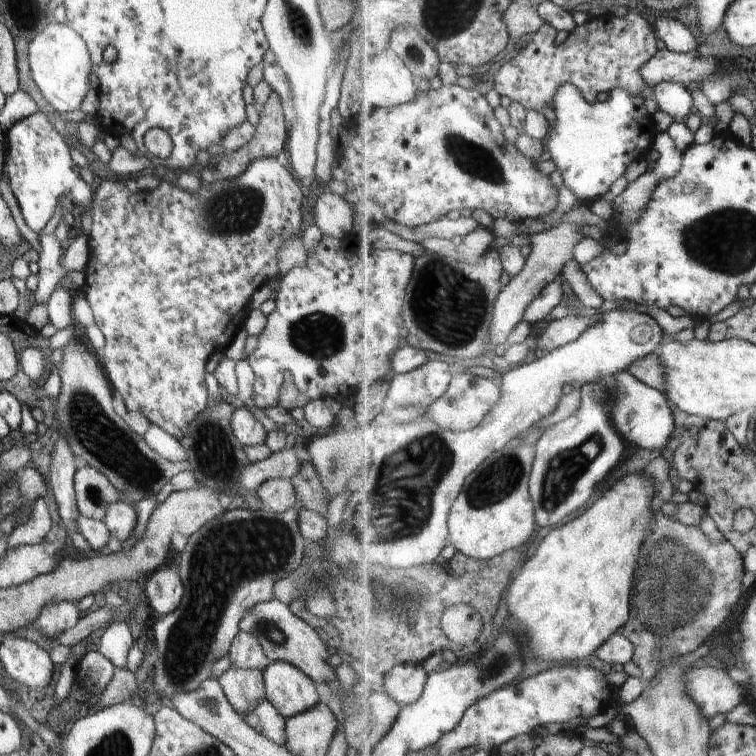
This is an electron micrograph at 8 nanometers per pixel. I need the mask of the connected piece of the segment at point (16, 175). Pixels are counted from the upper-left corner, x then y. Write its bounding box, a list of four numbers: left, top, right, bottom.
[2,112,94,234]

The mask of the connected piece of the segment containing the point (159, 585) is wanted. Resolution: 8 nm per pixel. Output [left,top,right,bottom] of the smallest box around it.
[144,565,184,615]

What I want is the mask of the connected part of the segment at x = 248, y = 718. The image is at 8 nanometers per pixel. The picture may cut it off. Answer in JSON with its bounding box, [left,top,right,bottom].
[238,700,286,744]

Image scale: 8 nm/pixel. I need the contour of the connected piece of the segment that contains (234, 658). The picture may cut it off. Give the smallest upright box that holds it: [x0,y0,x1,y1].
[227,631,271,671]

